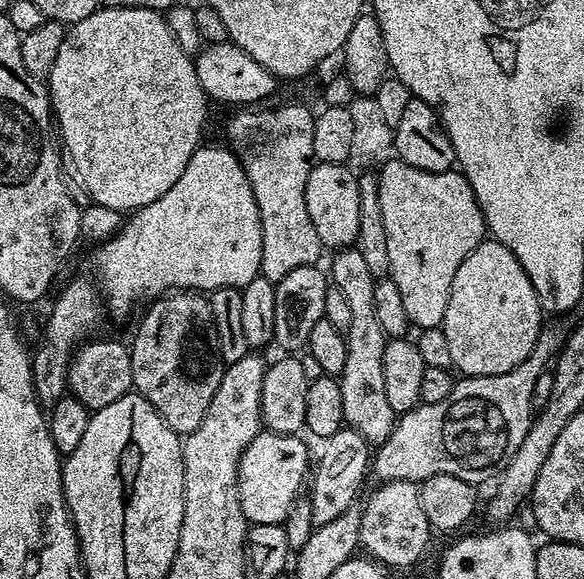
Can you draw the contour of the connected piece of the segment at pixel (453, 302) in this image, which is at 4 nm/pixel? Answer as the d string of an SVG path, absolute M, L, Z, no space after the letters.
M483 239L456 270L452 279L452 291L448 295L448 311L444 311L440 326L444 335L448 335L453 368L459 369L459 374L467 377L504 375L504 371L512 371L512 367L528 359L543 324L544 314L536 299L536 291L524 267L520 267L516 255L498 241Z

